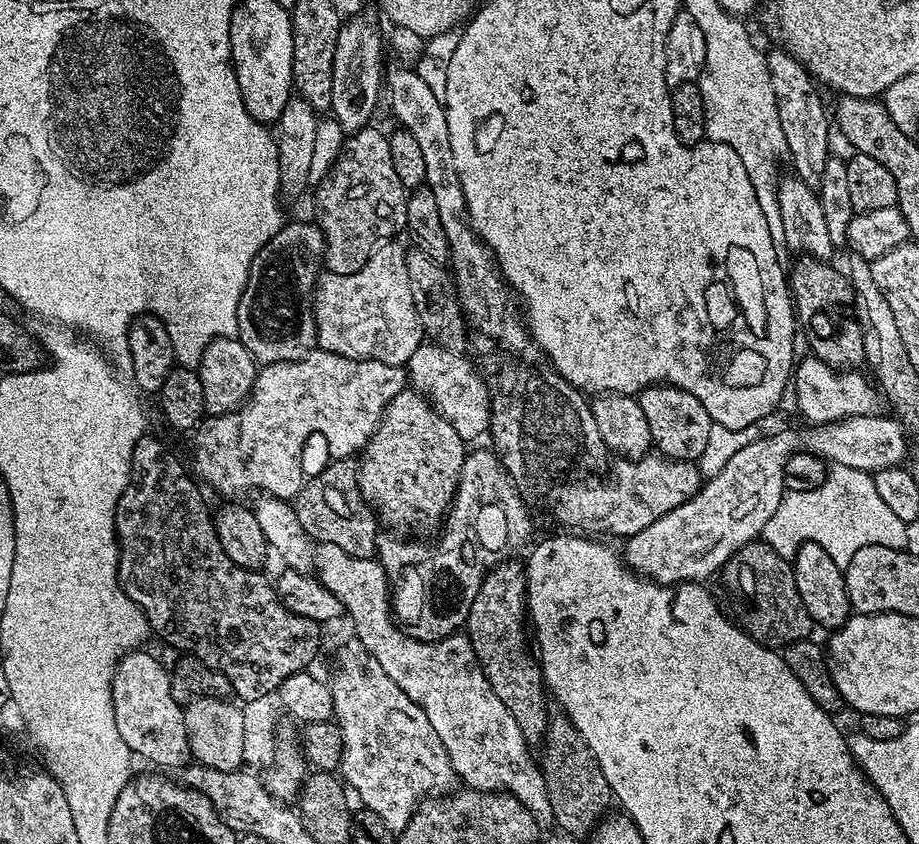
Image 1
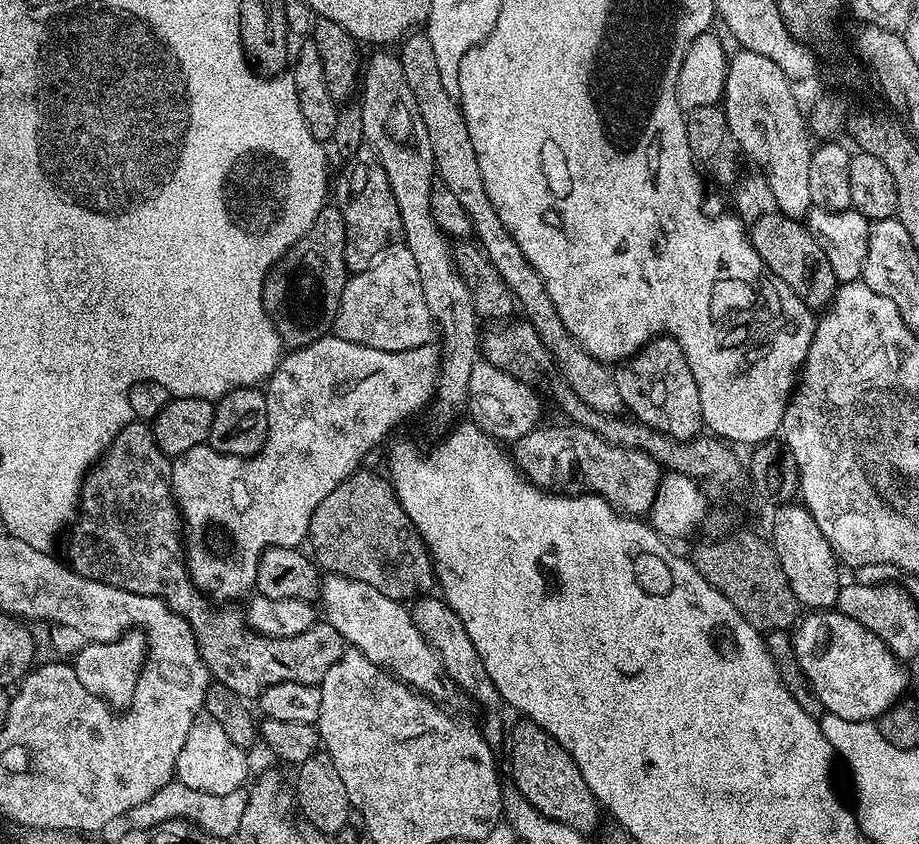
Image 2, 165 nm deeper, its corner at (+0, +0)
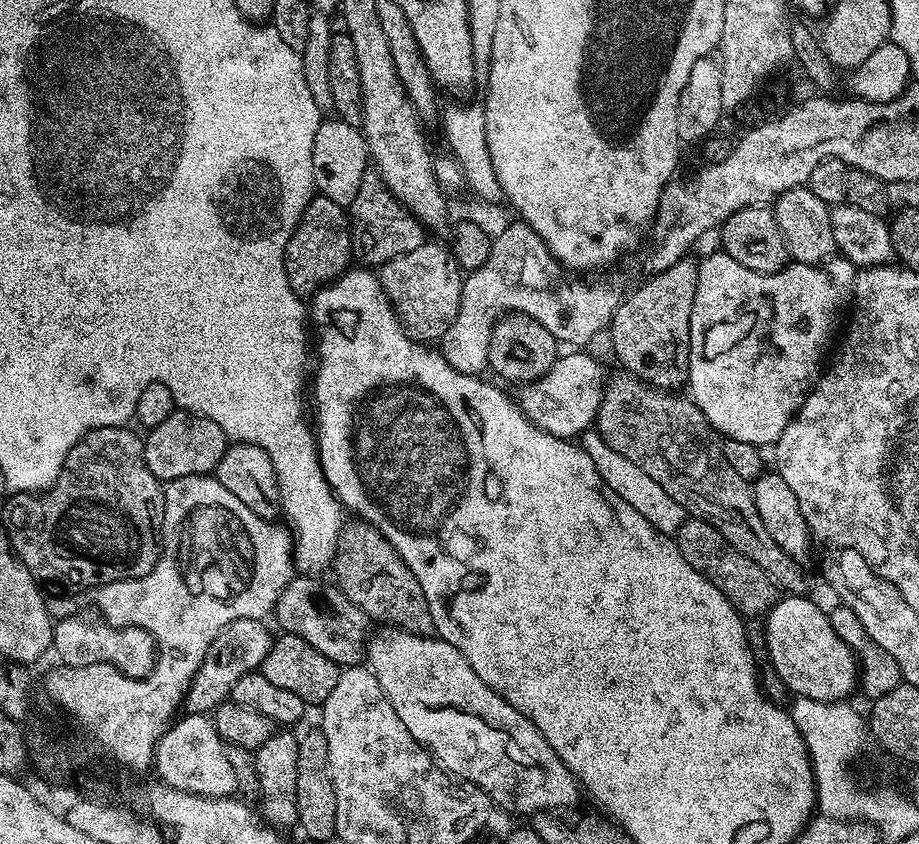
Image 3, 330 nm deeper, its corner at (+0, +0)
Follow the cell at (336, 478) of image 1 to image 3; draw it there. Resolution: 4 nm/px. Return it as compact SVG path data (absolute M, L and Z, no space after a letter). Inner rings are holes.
M363 522L355 523L345 523L341 527L336 557L331 563L331 567L336 568L335 583L340 591L373 621L384 620L380 622L410 634L433 635L430 606L426 602L426 594L422 594L422 586L418 586L418 578L410 574L406 562L402 562L377 528Z

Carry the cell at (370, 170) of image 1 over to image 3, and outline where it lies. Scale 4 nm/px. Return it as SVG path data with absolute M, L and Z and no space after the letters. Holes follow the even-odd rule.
M375 170L365 172L358 198L354 198L350 209L352 230L352 255L364 266L379 266L418 250L426 242L426 229L404 205L399 204L384 184L384 179Z

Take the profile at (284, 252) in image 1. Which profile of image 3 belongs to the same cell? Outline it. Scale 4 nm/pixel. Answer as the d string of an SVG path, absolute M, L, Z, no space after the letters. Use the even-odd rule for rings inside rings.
M316 194L306 206L304 219L294 230L290 242L284 251L286 278L290 286L301 298L311 298L316 291L333 284L338 277L349 271L353 263L352 230L349 213L338 202L330 202L330 198Z

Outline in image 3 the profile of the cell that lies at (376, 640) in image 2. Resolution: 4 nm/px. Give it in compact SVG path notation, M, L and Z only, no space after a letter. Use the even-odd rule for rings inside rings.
M384 626L381 629L381 632L377 636L375 633L374 638L369 639L366 645L367 667L371 668L372 673L378 678L378 682L390 702L390 706L394 706L394 714L398 714L398 718L402 718L402 726L406 726L406 730L410 730L413 738L424 747L425 752L449 776L459 778L461 781L479 788L480 791L488 795L488 799L492 801L497 809L501 808L504 812L513 812L516 816L529 816L529 818L532 818L537 814L548 814L556 810L552 808L568 808L575 802L576 795L582 792L581 785L570 769L560 761L558 754L554 754L554 750L548 745L546 738L542 738L540 731L521 712L514 710L514 706L510 706L510 702L506 702L494 689L486 686L486 682L482 682L482 678L478 678L478 674L474 674L470 662L466 662L466 658L462 658L462 654L458 650L454 650L454 646L450 646L450 642L439 639L435 635L419 636L418 634L403 632L402 629L391 626Z

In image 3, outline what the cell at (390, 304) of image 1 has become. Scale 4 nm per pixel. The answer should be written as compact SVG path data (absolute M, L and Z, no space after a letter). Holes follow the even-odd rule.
M425 242L418 250L410 250L410 254L402 254L390 262L379 265L380 285L391 302L392 309L400 323L408 330L408 335L421 342L436 342L450 330L450 326L458 318L458 302L462 298L462 270L456 265L456 258L447 247Z

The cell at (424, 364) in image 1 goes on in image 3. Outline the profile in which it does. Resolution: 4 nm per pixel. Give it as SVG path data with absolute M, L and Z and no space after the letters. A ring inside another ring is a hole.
M572 350L569 353L569 356L561 355L556 365L540 380L523 385L518 395L524 417L534 427L563 440L579 437L593 427L606 387L606 371L588 350Z

